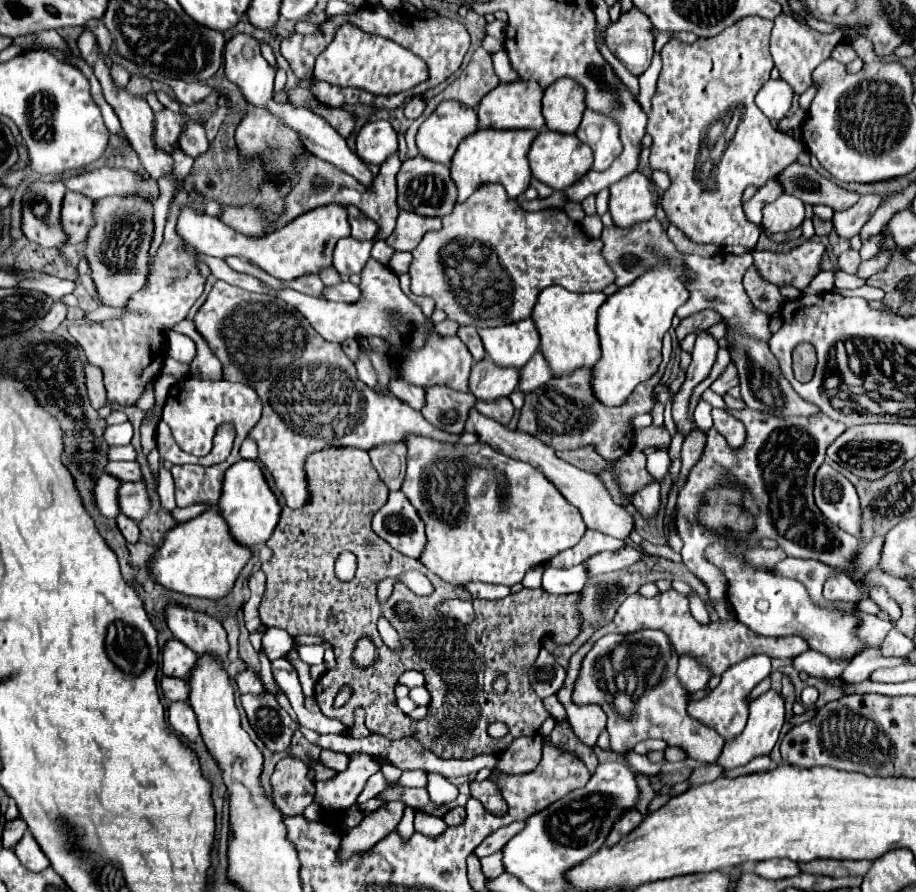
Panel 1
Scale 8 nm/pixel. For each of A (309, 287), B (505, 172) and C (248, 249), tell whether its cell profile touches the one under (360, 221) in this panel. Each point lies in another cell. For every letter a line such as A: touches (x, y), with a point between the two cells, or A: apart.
A: apart
B: apart
C: touches (348, 219)

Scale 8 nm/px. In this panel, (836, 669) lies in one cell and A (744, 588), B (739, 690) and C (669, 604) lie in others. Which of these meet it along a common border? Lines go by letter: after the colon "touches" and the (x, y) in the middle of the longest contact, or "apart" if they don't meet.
A: touches (829, 656)
B: apart
C: touches (801, 653)

